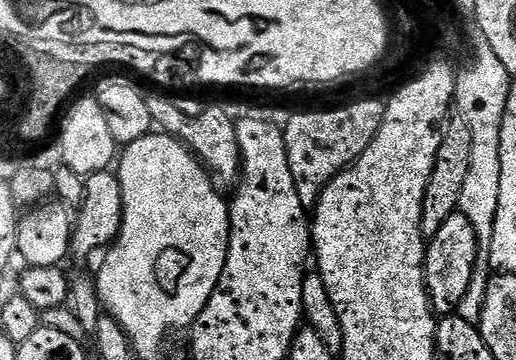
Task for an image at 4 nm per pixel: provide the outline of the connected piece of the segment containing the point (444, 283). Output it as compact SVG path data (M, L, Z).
M459 213L449 217L438 229L438 237L427 240L424 253L424 283L428 286L428 300L432 302L433 312L443 317L459 312L462 297L466 297L466 289L470 289L470 277L474 277L476 259L482 254L478 237L474 233L474 225L466 221Z

